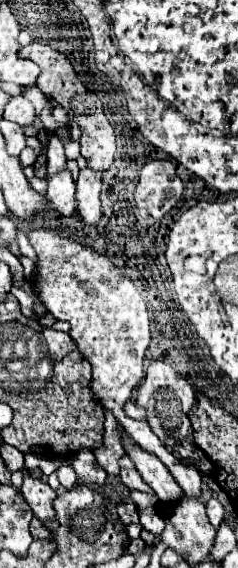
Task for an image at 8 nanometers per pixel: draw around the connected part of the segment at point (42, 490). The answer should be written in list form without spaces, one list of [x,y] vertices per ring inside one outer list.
[[[24,471],[24,483],[20,487],[26,503],[32,507],[34,515],[46,523],[46,521],[54,521],[56,519],[56,511],[52,507],[52,501],[56,499],[56,493],[54,489],[50,489],[50,485],[42,483],[40,479],[34,479],[30,477],[26,471]]]

